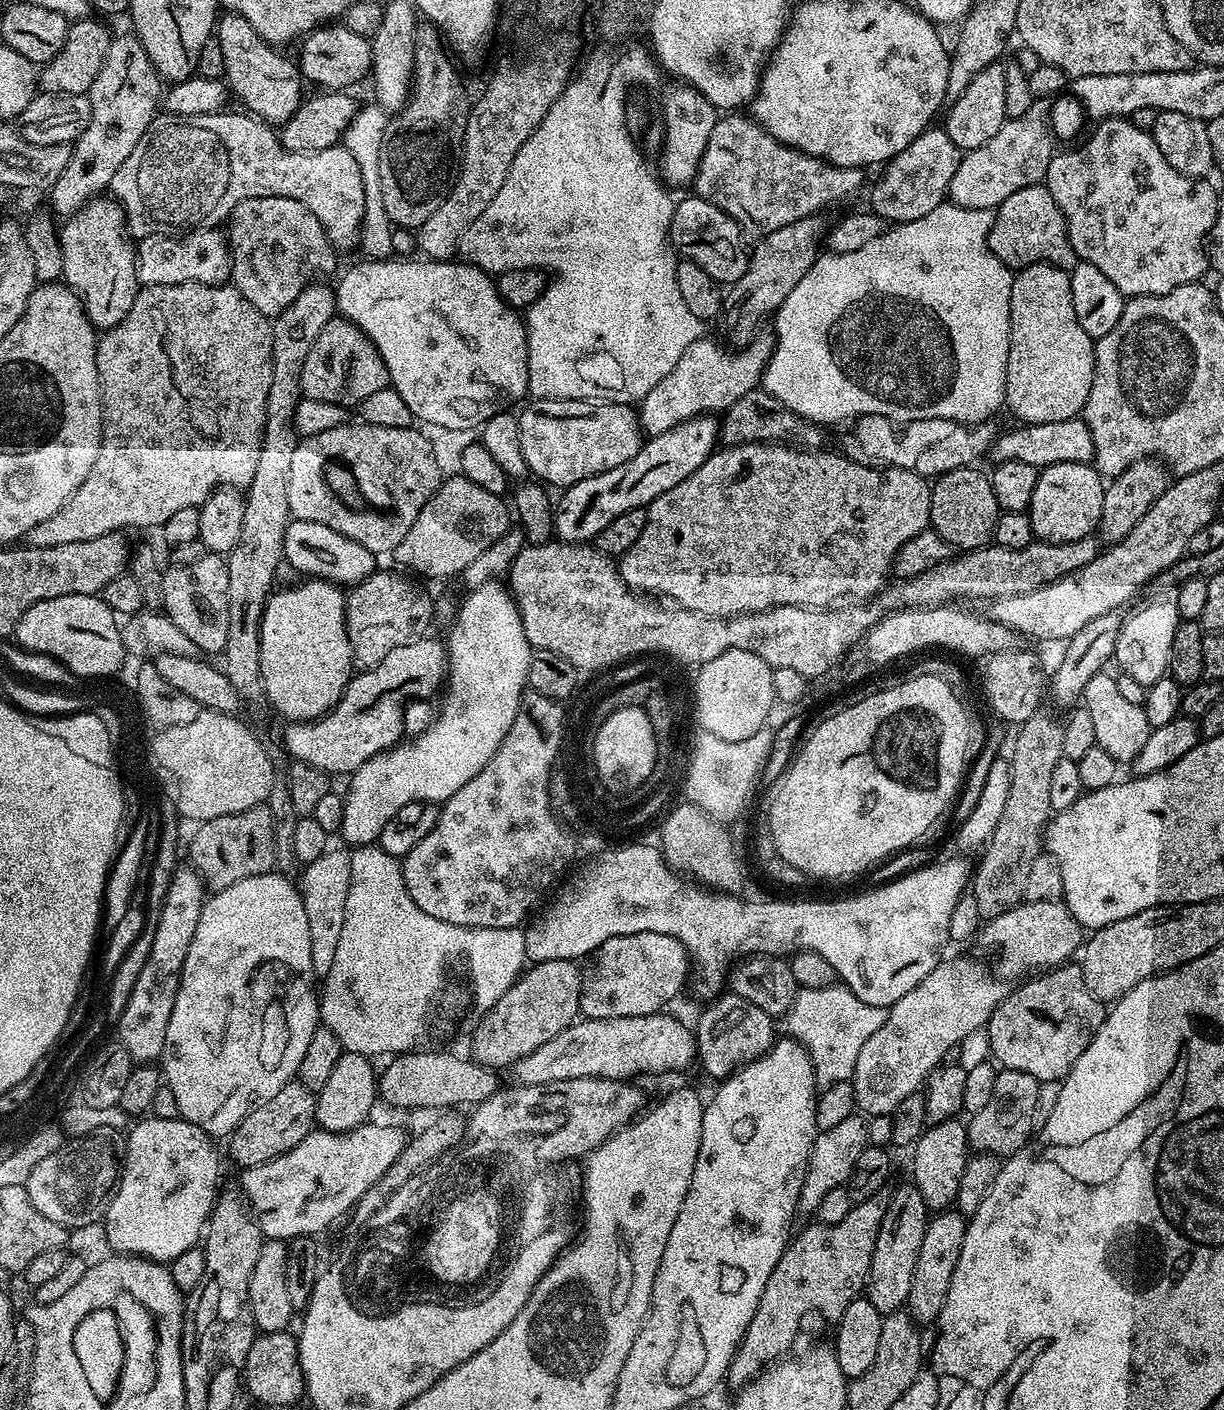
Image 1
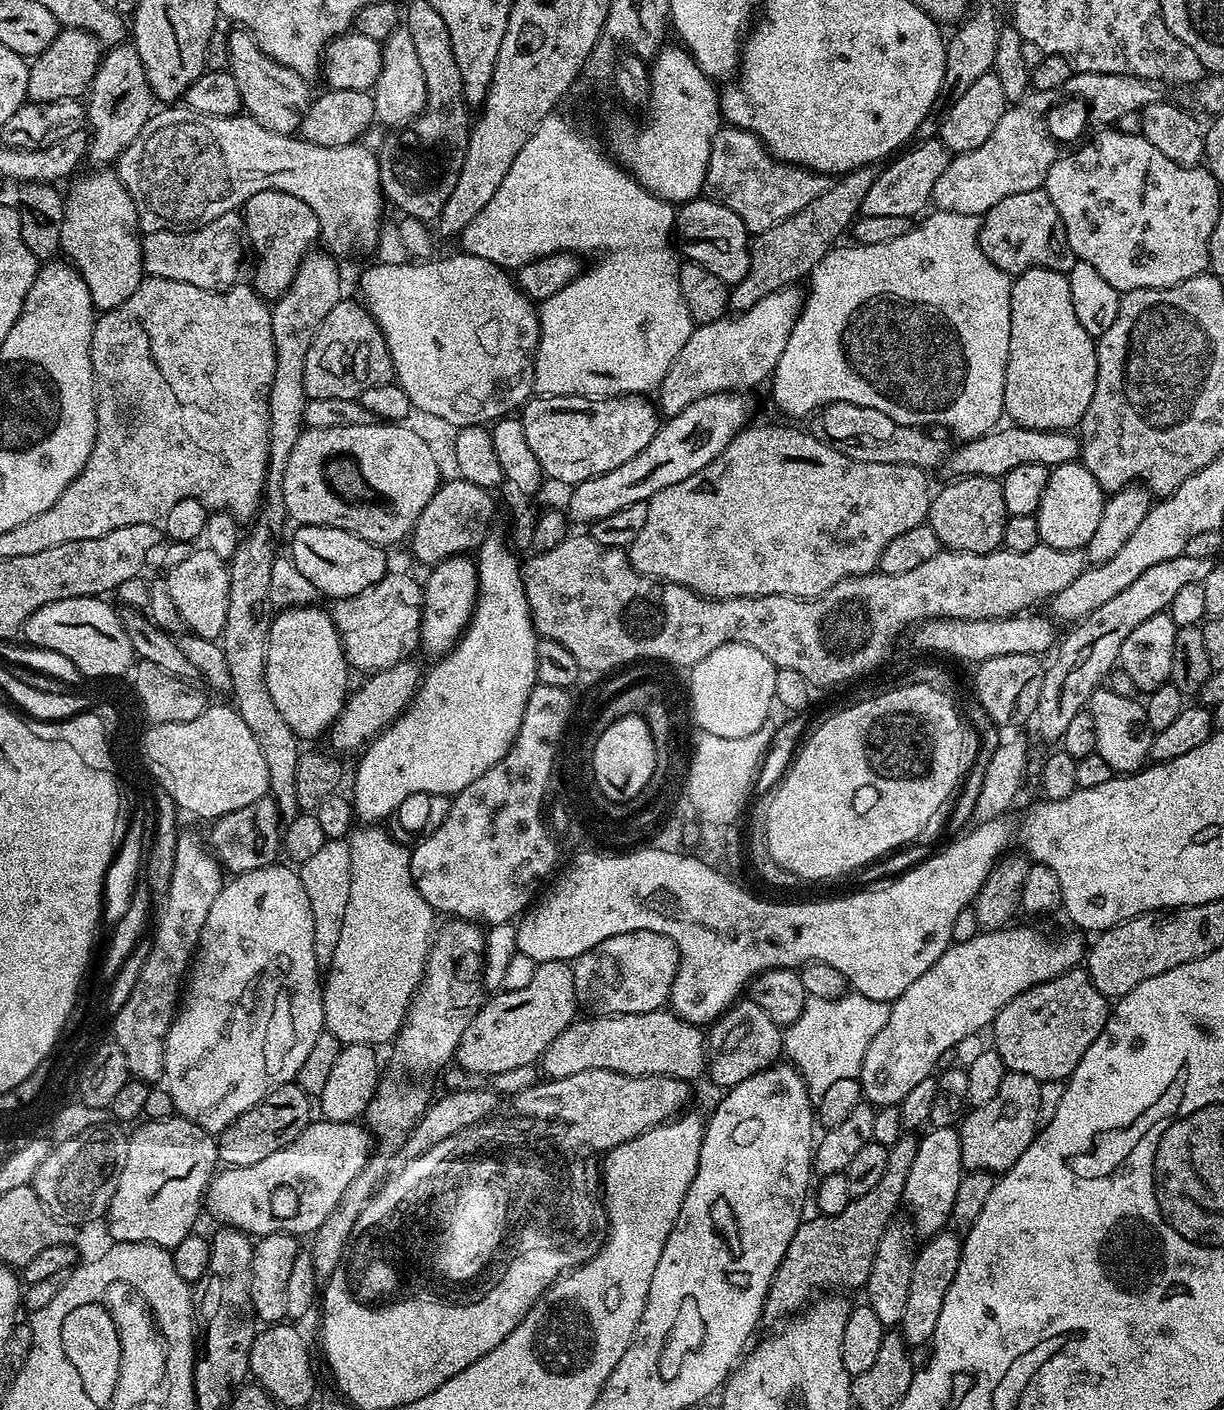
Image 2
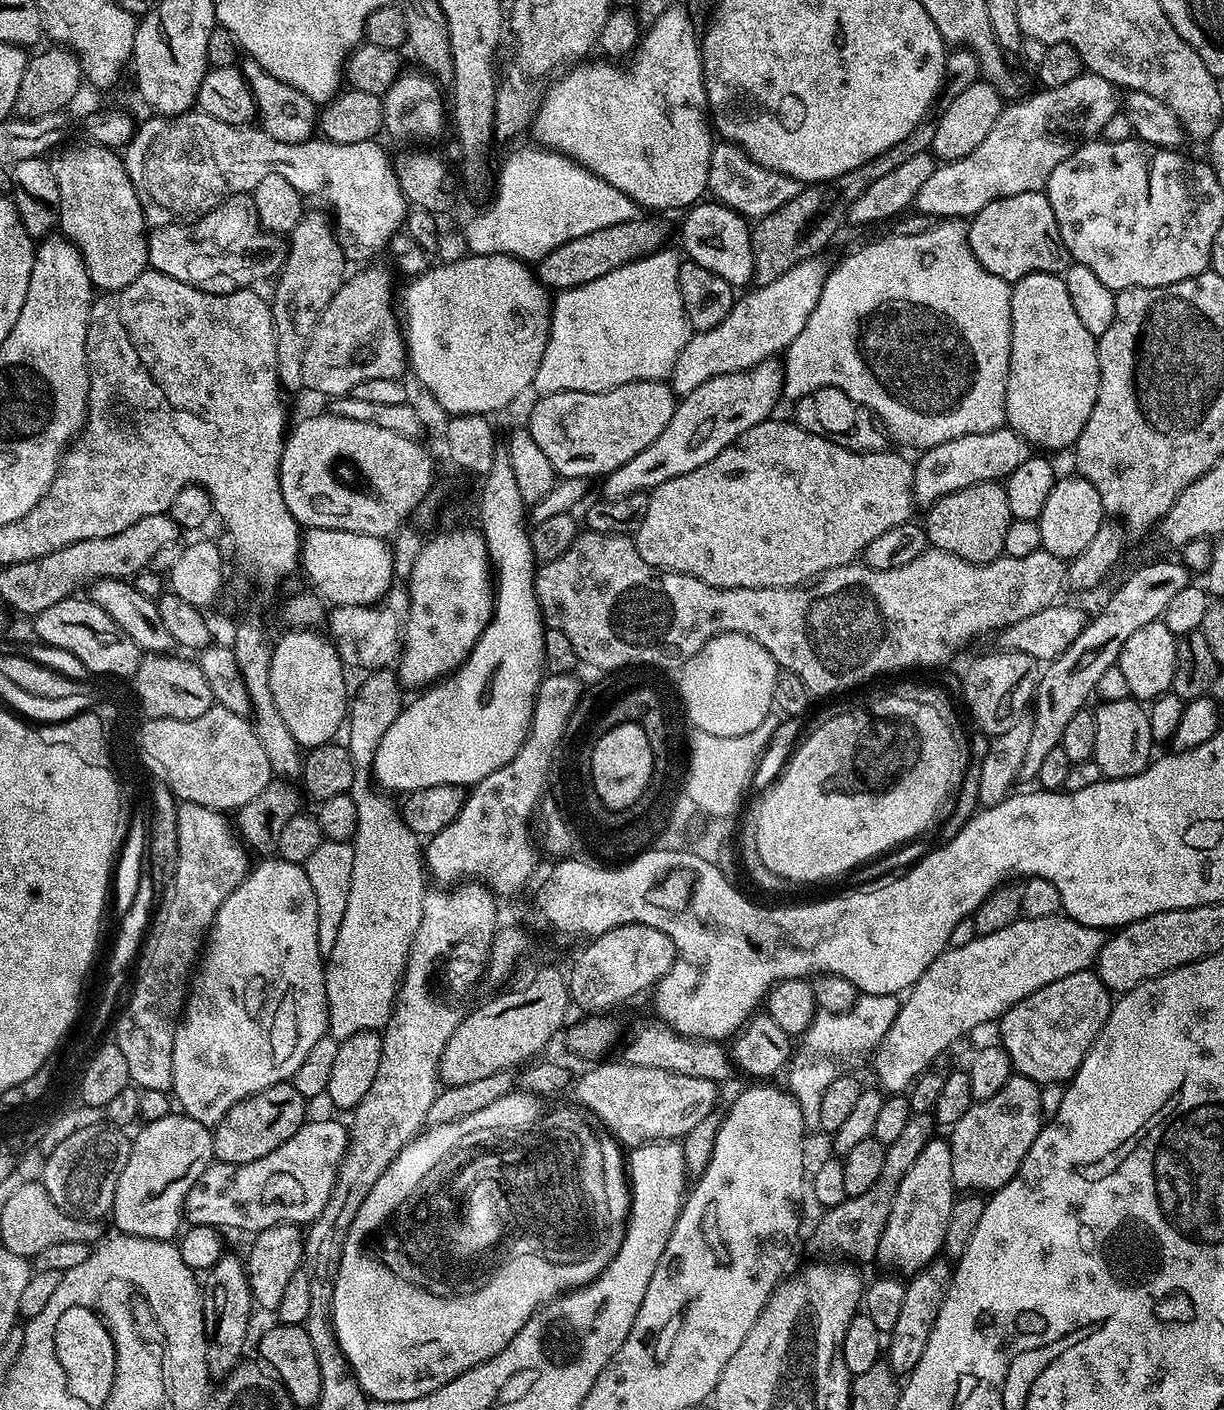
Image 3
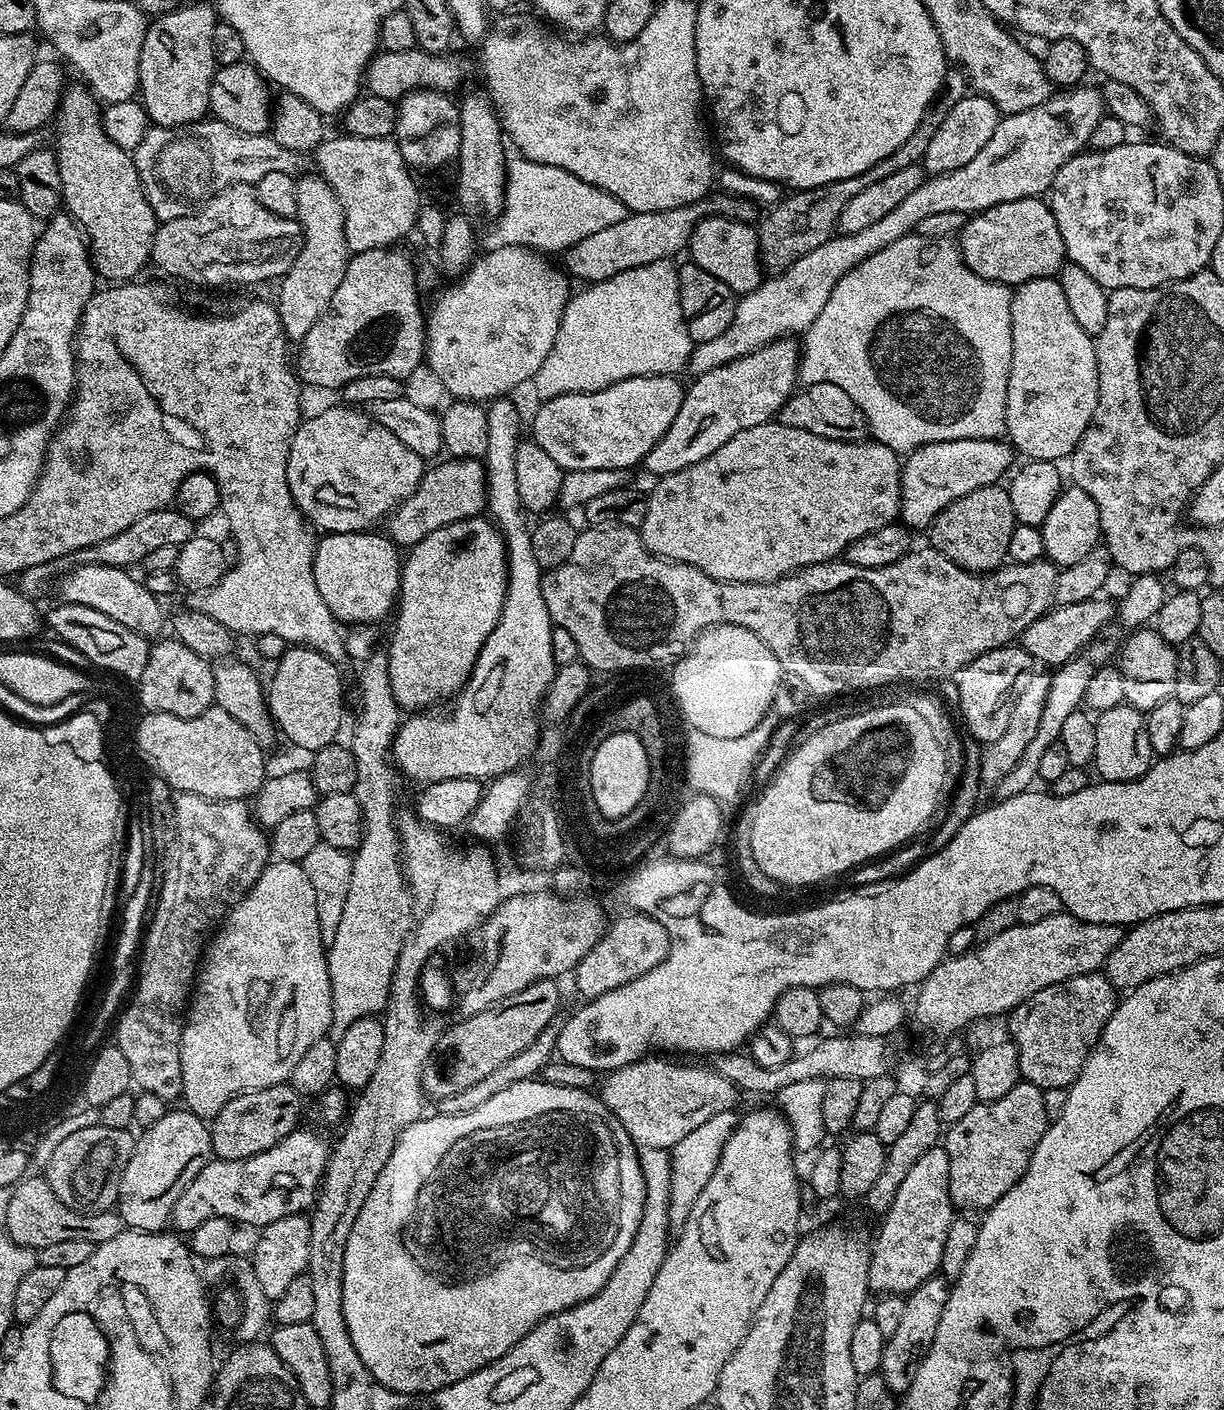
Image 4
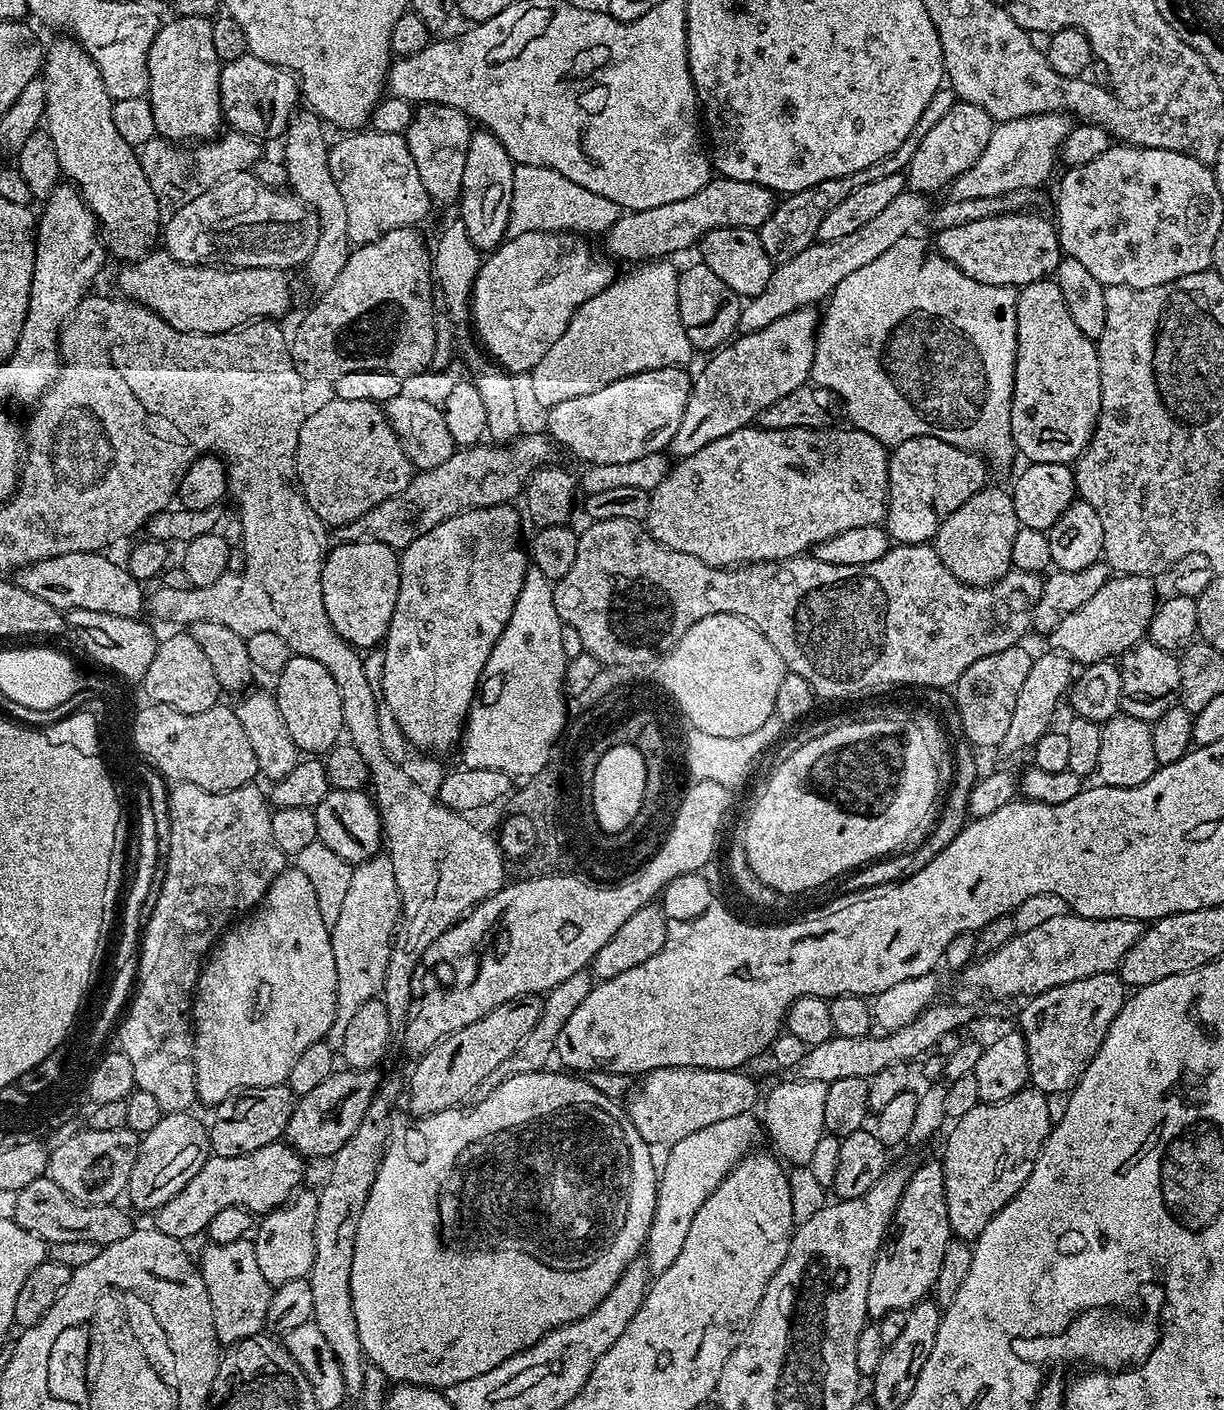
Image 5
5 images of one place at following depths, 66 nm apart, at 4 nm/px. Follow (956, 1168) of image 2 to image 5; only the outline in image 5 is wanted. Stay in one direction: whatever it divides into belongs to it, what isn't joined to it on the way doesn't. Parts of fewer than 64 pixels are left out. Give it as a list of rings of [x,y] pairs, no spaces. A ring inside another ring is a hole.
[[[939,1159],[928,1160],[921,1168],[912,1168],[912,1177],[898,1202],[896,1213],[892,1215],[892,1227],[876,1252],[870,1290],[866,1290],[869,1317],[903,1312],[925,1299],[936,1287],[946,1246],[953,1238],[946,1214],[944,1165]]]

